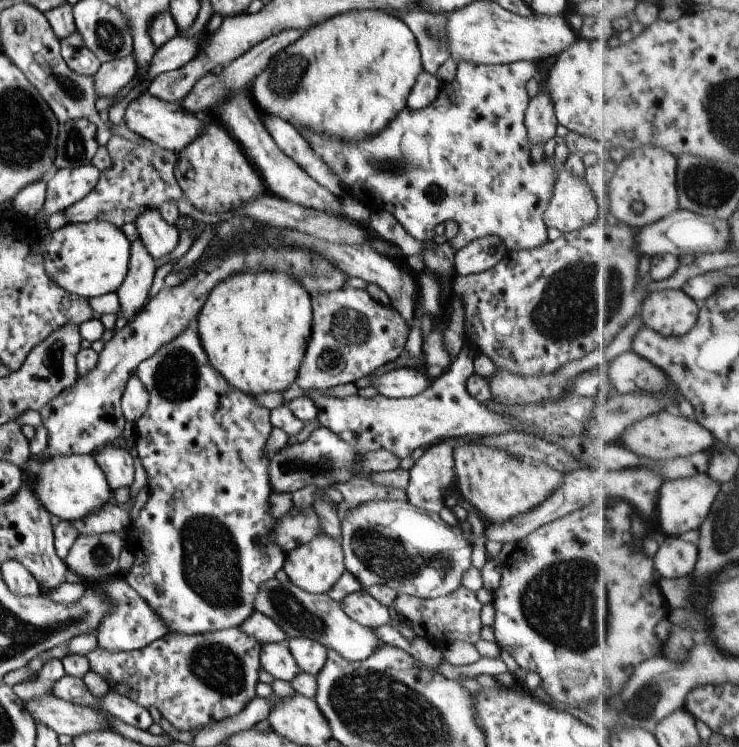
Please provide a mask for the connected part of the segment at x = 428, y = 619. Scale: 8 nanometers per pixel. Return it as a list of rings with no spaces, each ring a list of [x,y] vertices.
[[[464,586],[458,588],[458,590],[453,590],[452,594],[448,594],[448,596],[433,599],[423,599],[406,593],[397,593],[394,602],[388,606],[388,610],[390,613],[390,621],[388,624],[390,624],[392,628],[399,629],[399,627],[396,627],[396,623],[399,622],[399,624],[411,628],[416,636],[428,636],[428,638],[432,638],[432,640],[436,640],[436,642],[456,640],[456,642],[467,642],[468,644],[472,644],[472,646],[478,644],[481,639],[483,627],[481,621],[481,604],[476,593]]]

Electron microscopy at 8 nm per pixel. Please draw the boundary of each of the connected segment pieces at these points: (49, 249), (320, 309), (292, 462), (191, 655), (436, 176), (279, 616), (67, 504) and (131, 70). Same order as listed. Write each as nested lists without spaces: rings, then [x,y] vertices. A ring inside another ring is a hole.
[[[103,220],[80,224],[66,223],[58,230],[38,240],[44,268],[56,286],[80,298],[93,299],[116,292],[128,274],[131,242],[114,224]]]
[[[345,286],[336,292],[314,294],[312,299],[312,330],[298,369],[295,386],[304,390],[326,390],[334,386],[355,383],[362,376],[370,376],[387,362],[394,362],[406,346],[406,339],[411,330],[406,320],[391,305],[376,301],[366,289]]]
[[[320,426],[306,438],[299,438],[294,446],[288,445],[270,457],[270,464],[268,464],[270,488],[272,492],[284,494],[293,493],[306,486],[326,489],[336,482],[348,482],[357,476],[352,472],[357,454],[357,450],[354,450],[350,444],[346,444],[340,436],[336,436],[335,432]]]
[[[238,627],[209,632],[208,634],[168,634],[154,640],[144,648],[130,652],[108,652],[96,647],[94,652],[86,654],[90,662],[90,671],[103,677],[109,690],[130,697],[144,708],[154,706],[161,716],[172,724],[176,731],[200,730],[212,720],[232,718],[240,714],[248,703],[256,697],[258,674],[261,667],[260,642],[252,636],[246,636]]]
[[[460,60],[457,62],[457,70],[456,72],[456,78],[452,80],[451,82],[445,82],[441,85],[441,91],[438,93],[438,96],[434,98],[434,102],[430,102],[426,108],[420,108],[420,109],[412,109],[408,108],[408,106],[404,106],[402,110],[400,110],[399,114],[394,118],[392,122],[388,122],[388,126],[386,128],[382,128],[378,134],[374,134],[374,136],[368,136],[368,138],[362,138],[362,142],[344,142],[344,140],[338,140],[338,138],[332,138],[332,136],[326,136],[326,134],[316,134],[316,132],[312,132],[312,130],[298,130],[296,126],[294,126],[295,130],[298,131],[304,140],[310,144],[310,148],[314,150],[314,154],[318,154],[318,158],[322,160],[322,164],[326,164],[338,178],[340,178],[340,182],[342,182],[342,186],[344,186],[344,189],[347,190],[347,194],[359,199],[361,202],[365,203],[372,209],[382,209],[385,211],[390,212],[396,220],[404,227],[404,230],[412,236],[412,238],[416,238],[416,240],[420,242],[426,242],[430,239],[435,239],[433,230],[436,228],[438,224],[445,224],[445,222],[448,221],[456,221],[458,225],[458,232],[456,233],[456,236],[452,238],[452,240],[449,240],[450,246],[454,248],[454,250],[459,251],[463,246],[469,245],[470,242],[473,240],[484,238],[485,236],[491,236],[491,237],[498,237],[502,238],[502,242],[504,242],[504,246],[506,246],[506,250],[510,252],[518,252],[521,250],[534,250],[534,248],[538,248],[539,246],[544,246],[546,244],[546,241],[548,241],[547,237],[547,226],[544,224],[543,221],[543,214],[544,210],[546,210],[546,206],[548,206],[548,202],[550,202],[550,198],[552,198],[552,192],[554,192],[554,184],[556,182],[557,178],[557,172],[556,168],[554,168],[554,155],[553,156],[546,156],[546,158],[543,158],[540,160],[540,162],[534,162],[532,160],[532,156],[530,155],[530,140],[528,140],[528,133],[525,127],[525,112],[526,108],[528,108],[529,103],[529,97],[528,93],[526,93],[526,84],[531,78],[537,78],[539,75],[538,69],[539,66],[535,62],[513,62],[512,64],[507,65],[482,65],[482,64],[474,64],[472,62],[466,62],[466,60]]]
[[[276,577],[266,580],[260,586],[260,592],[254,598],[254,611],[269,616],[284,630],[289,638],[311,638],[322,643],[327,650],[334,650],[349,661],[361,661],[374,650],[378,650],[382,643],[376,632],[371,628],[364,628],[352,620],[338,602],[327,594],[312,594],[294,586],[292,582],[280,582]]]
[[[92,455],[68,456],[30,456],[22,466],[23,478],[30,482],[30,490],[34,490],[38,502],[61,520],[74,522],[92,514],[92,510],[100,510],[106,502],[114,500],[113,492],[108,486],[106,475]]]
[[[132,55],[101,63],[98,72],[93,76],[99,102],[109,98],[114,99],[118,92],[137,75],[138,66]]]

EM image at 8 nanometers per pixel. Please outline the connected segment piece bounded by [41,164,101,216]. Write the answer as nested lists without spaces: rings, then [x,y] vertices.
[[[92,164],[57,170],[46,183],[45,203],[41,213],[51,216],[82,200],[96,188],[100,173]]]

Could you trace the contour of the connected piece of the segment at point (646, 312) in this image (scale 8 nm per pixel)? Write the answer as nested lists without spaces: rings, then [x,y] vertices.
[[[683,288],[653,292],[642,308],[646,326],[666,337],[688,334],[701,320],[701,307]]]

